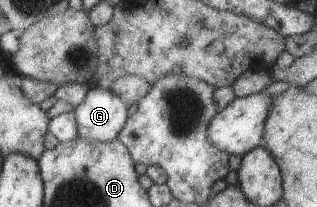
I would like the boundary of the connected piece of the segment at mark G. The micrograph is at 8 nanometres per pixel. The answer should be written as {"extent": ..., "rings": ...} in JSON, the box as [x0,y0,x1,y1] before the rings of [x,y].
{"extent":[74,84,128,142],"rings":[[[91,84],[87,96],[74,108],[78,136],[89,142],[111,142],[125,126],[128,105],[111,88]]]}

